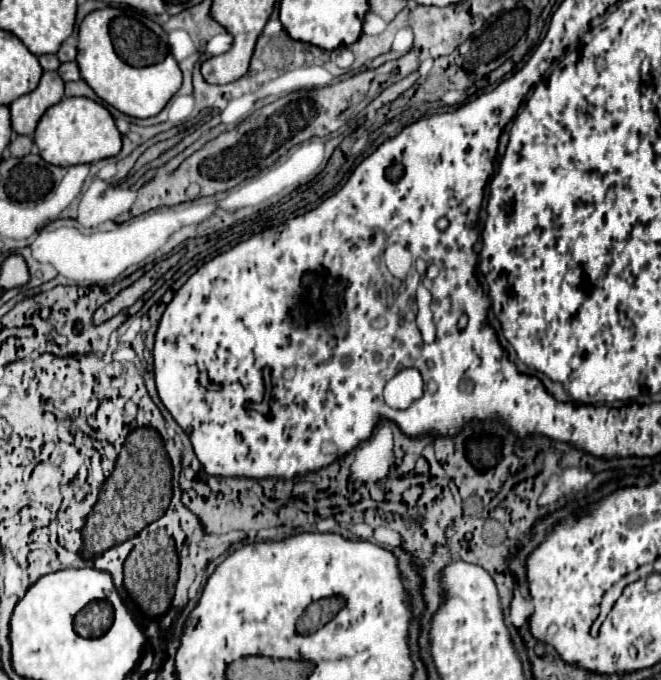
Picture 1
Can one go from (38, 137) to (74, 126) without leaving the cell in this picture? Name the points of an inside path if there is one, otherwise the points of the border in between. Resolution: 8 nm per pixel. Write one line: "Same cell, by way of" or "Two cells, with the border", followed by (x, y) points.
Same cell, by way of (57, 143)

